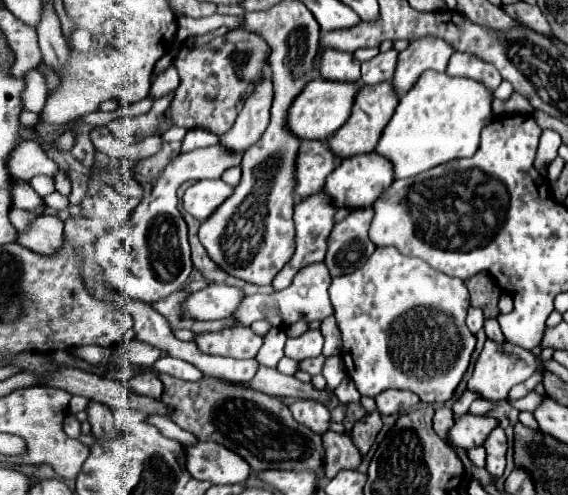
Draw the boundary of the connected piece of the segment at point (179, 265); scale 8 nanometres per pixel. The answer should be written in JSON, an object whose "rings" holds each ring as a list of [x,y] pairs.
{"rings":[[[220,143],[178,155],[162,171],[152,193],[132,211],[126,225],[110,229],[96,239],[96,261],[102,269],[98,279],[108,287],[118,289],[124,297],[140,299],[144,303],[154,303],[178,291],[192,271],[192,261],[188,229],[178,211],[176,191],[190,179],[218,179],[226,169],[240,165],[242,157],[234,155],[236,153],[228,153]]]}

